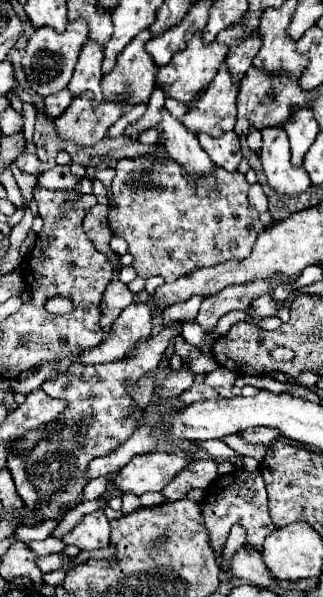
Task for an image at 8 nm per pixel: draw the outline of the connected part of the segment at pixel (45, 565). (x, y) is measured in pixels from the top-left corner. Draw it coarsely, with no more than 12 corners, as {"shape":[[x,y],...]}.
{"shape":[[59,554],[35,558],[41,572],[69,568],[71,558]]}

